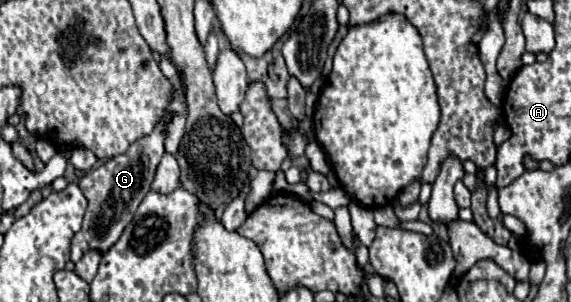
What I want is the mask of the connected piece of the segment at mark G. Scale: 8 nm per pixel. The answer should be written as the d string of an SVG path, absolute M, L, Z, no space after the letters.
M158 124L150 136L136 140L126 150L126 154L106 160L104 164L88 170L80 178L78 186L88 200L88 210L84 214L82 230L72 238L72 258L82 258L90 250L106 254L116 244L116 240L120 238L124 228L130 224L136 208L140 206L140 202L148 194L156 166L158 166L162 154L166 152L162 128L164 128L164 124Z

